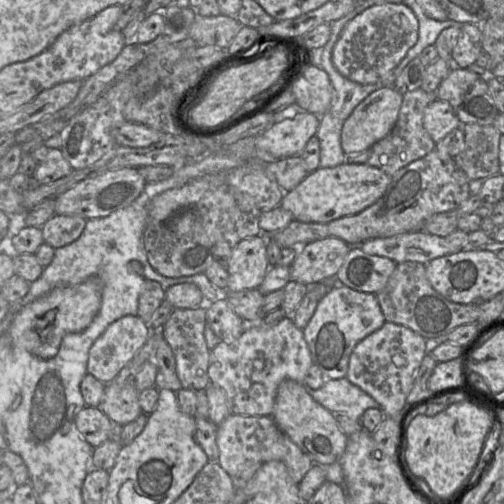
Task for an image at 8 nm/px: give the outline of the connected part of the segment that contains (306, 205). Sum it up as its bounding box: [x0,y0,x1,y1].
[280,162,390,223]

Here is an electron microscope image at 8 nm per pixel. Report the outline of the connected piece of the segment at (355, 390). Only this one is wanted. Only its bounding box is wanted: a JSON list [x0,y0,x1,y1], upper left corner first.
[305,377,380,421]

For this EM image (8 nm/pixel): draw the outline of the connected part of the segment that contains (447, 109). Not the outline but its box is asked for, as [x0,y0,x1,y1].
[423,99,461,143]

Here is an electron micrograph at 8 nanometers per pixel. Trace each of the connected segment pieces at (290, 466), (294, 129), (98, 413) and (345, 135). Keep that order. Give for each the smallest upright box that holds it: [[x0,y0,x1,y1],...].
[[217,413,313,489],[255,112,319,163],[75,407,122,448],[341,86,403,154]]

